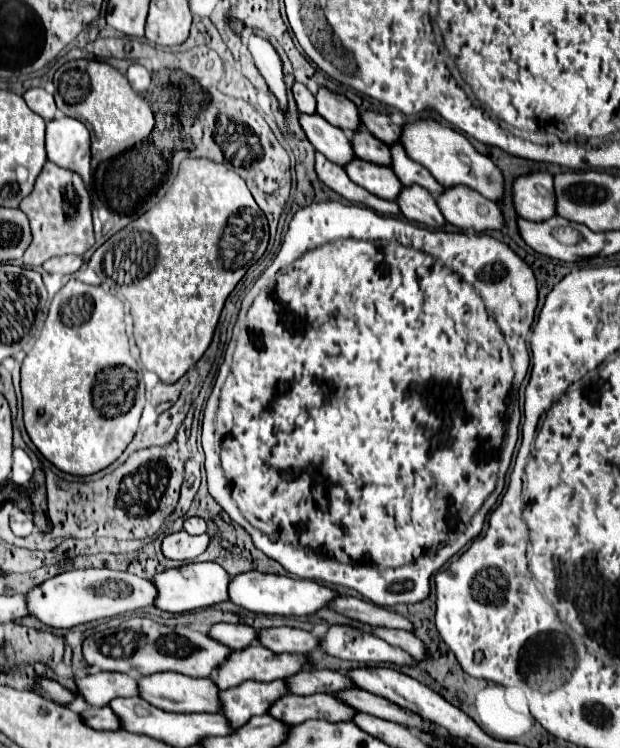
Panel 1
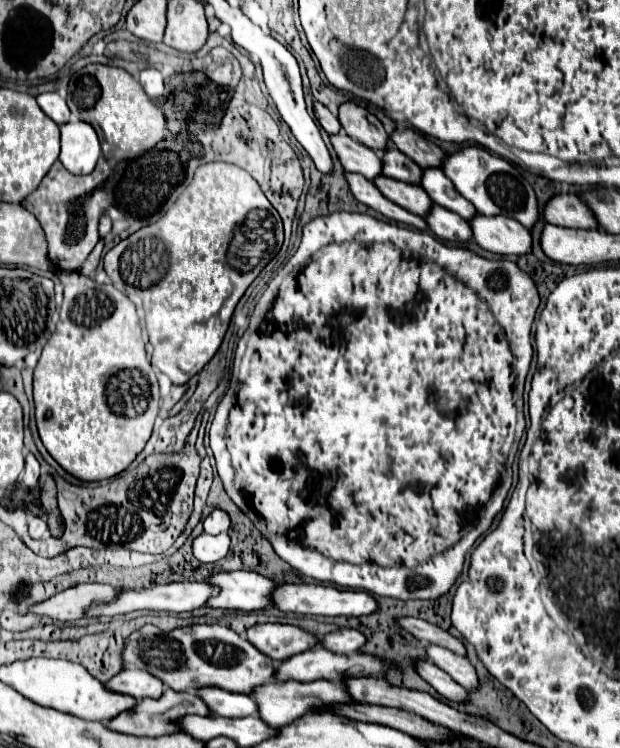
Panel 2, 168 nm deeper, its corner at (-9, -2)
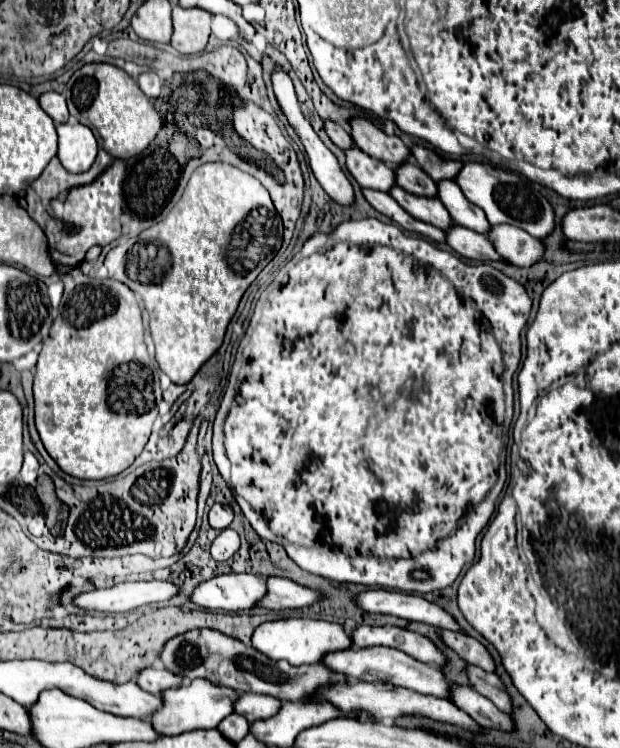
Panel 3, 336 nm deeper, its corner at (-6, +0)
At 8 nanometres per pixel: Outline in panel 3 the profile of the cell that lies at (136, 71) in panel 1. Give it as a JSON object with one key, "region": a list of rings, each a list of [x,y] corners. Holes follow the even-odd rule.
{"region":[[[143,72],[139,78],[139,88],[149,96],[149,98],[157,98],[159,92],[161,92],[161,78],[155,74],[155,72]]]}

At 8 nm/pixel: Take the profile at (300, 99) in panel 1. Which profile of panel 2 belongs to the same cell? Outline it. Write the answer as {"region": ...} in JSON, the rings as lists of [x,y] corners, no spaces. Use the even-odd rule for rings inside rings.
{"region":[[[314,102],[314,114],[316,114],[316,118],[318,118],[318,122],[322,124],[322,128],[332,136],[332,134],[338,134],[340,130],[342,130],[342,126],[340,126],[340,122],[338,122],[338,118],[324,106],[324,104],[320,104],[320,102]]]}

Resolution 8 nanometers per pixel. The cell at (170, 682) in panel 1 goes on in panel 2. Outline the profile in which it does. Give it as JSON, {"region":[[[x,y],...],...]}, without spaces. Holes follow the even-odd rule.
{"region":[[[204,688],[200,690],[200,696],[208,706],[212,706],[212,712],[216,716],[226,718],[246,718],[258,714],[258,704],[244,694],[232,694],[220,688]]]}

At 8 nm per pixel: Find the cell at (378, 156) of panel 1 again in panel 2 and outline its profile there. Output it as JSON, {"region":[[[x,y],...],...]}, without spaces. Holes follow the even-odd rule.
{"region":[[[386,150],[384,152],[384,176],[406,182],[406,184],[420,184],[422,168],[404,156],[400,150]]]}

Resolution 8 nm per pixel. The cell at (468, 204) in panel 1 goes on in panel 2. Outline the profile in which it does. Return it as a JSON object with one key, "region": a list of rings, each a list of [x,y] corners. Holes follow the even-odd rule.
{"region":[[[478,214],[470,222],[474,240],[488,252],[510,256],[510,254],[528,254],[532,252],[530,230],[520,226],[514,218],[488,218]]]}

